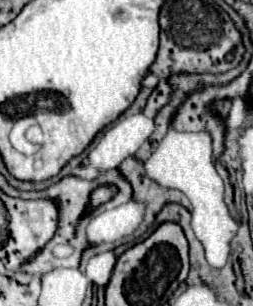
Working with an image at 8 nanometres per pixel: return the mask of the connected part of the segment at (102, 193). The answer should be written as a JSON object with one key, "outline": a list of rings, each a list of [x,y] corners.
{"outline":[[[101,186],[101,188],[97,188],[97,190],[91,194],[91,206],[89,206],[89,208],[95,208],[95,206],[107,202],[113,194],[115,194],[115,188],[109,188],[109,186]]]}

